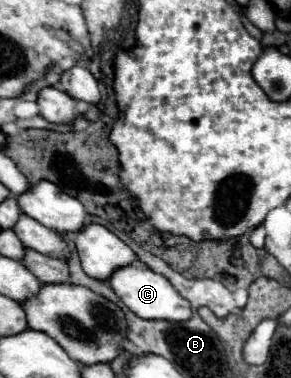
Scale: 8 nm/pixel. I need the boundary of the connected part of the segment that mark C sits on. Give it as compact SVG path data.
M125 266L119 268L111 278L109 278L111 288L117 292L117 296L123 300L123 304L133 310L139 318L145 320L167 320L167 322L187 322L193 316L191 304L173 288L173 284L161 276L149 270L147 266Z

